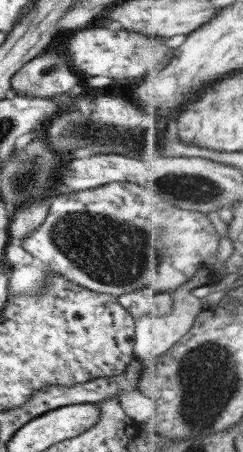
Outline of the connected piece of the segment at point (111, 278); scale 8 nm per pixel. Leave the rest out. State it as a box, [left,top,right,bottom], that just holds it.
[20,182,222,298]

